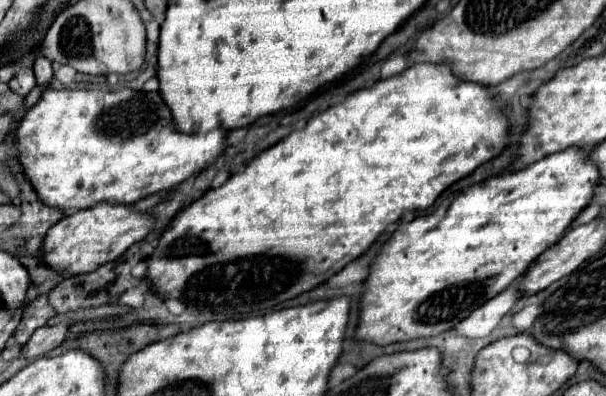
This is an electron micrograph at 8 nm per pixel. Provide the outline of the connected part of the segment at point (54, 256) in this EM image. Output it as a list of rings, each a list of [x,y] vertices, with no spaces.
[[[95,205],[63,217],[43,239],[43,263],[63,275],[85,275],[97,267],[115,261],[133,243],[147,237],[153,217],[149,213],[129,211],[127,205]]]

